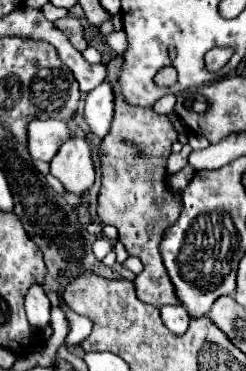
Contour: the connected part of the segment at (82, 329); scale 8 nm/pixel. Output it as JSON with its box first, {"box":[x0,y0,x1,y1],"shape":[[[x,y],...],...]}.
{"box":[62,305,92,343],"shape":[[[62,305],[62,309],[64,309],[64,313],[66,313],[66,317],[70,319],[70,333],[68,333],[68,337],[66,337],[66,343],[80,343],[84,337],[88,337],[88,333],[92,331],[92,321],[90,319],[86,319],[86,317],[80,317],[78,313],[74,313],[74,311],[70,311],[68,307],[64,307]]]}

